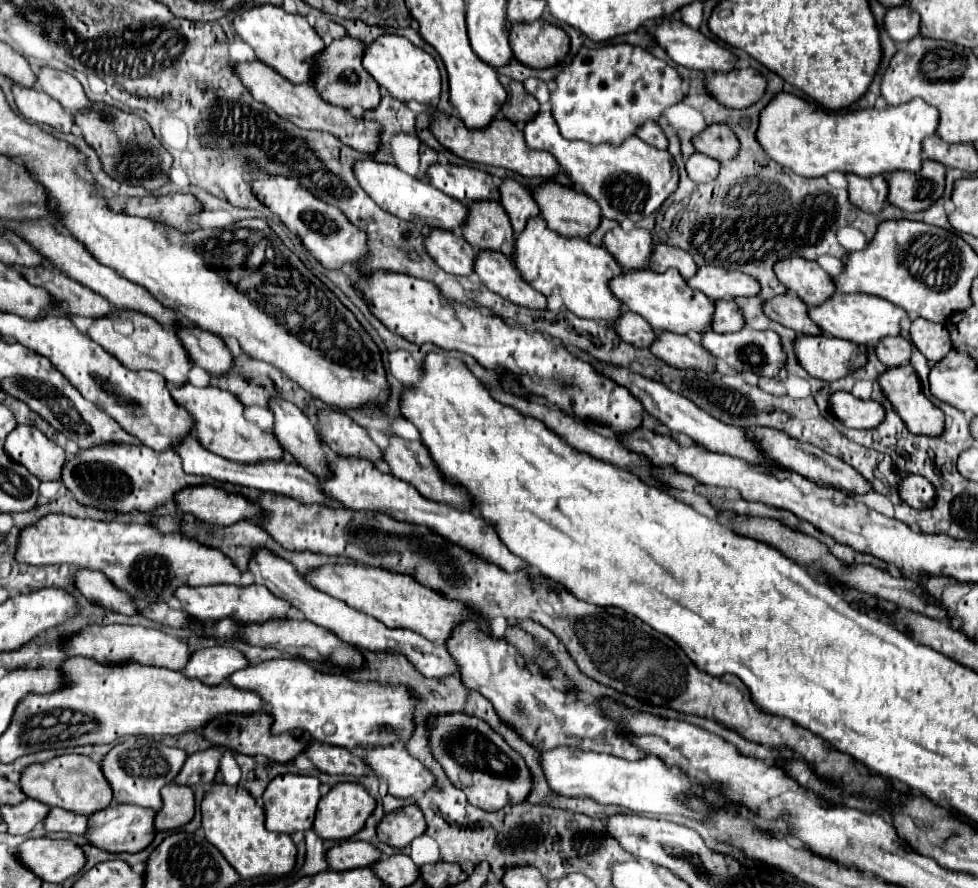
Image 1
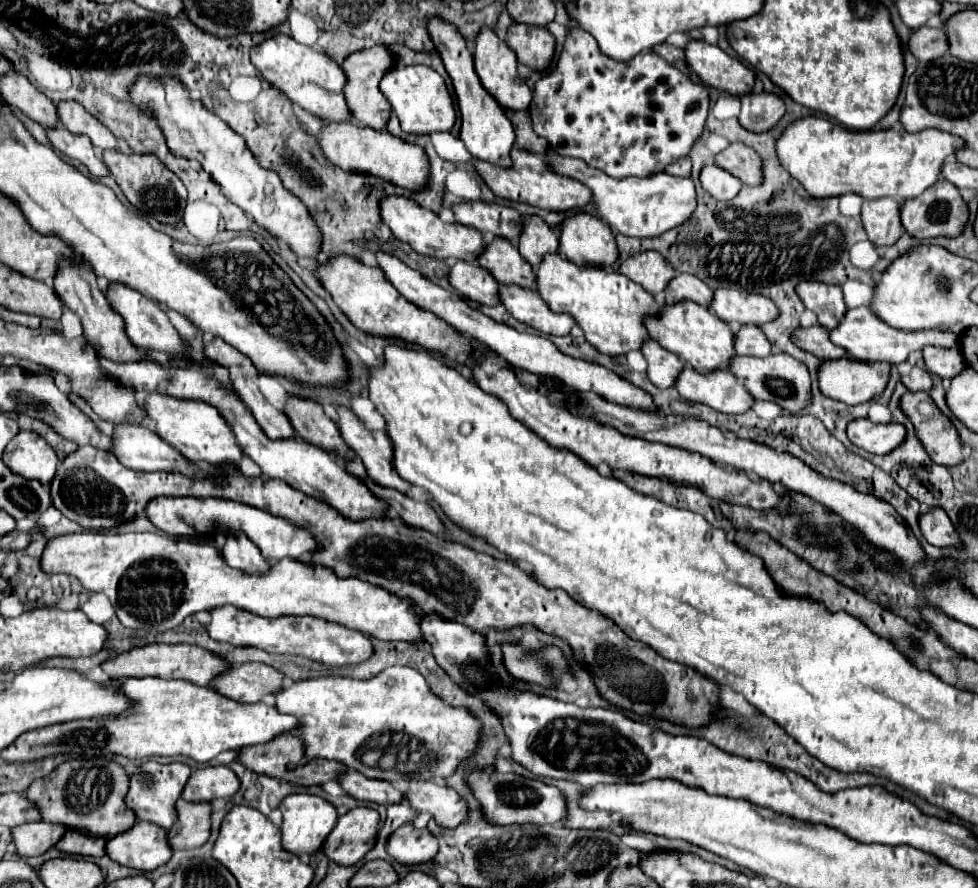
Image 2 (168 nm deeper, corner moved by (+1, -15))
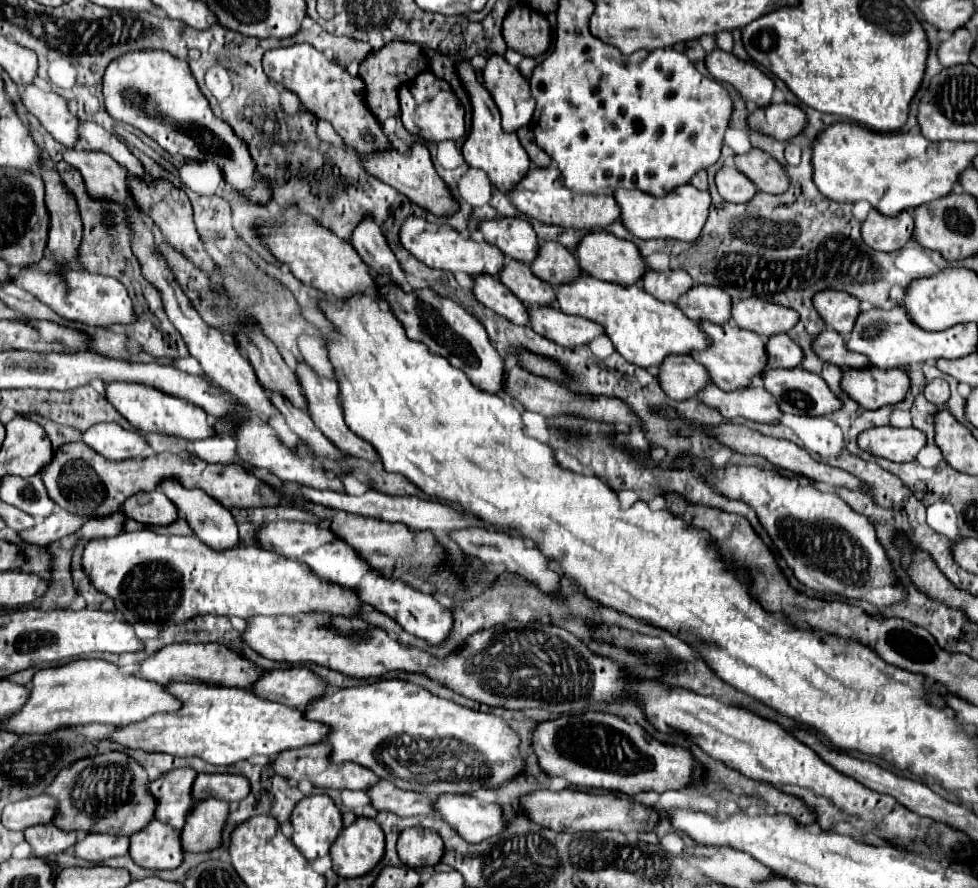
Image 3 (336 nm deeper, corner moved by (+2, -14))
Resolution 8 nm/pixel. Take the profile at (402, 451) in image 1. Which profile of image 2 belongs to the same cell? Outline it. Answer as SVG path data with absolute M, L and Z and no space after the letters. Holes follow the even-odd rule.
M336 407L336 411L340 415L340 423L338 423L340 433L344 441L352 447L352 451L366 465L366 473L370 481L374 481L380 487L390 487L408 495L408 489L412 485L408 481L402 481L396 475L394 463L392 463L392 443L388 435L382 431L370 433L350 409Z

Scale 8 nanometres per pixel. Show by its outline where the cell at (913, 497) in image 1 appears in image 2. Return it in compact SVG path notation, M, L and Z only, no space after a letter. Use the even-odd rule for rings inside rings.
M930 507L926 513L920 513L920 529L922 535L926 537L928 543L938 545L938 547L952 547L952 545L960 545L960 539L948 519L948 515L944 511L940 511L940 507Z

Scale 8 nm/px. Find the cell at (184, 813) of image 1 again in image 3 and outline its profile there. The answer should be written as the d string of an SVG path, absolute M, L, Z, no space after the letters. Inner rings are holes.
M207 798L195 804L181 832L185 852L211 852L221 846L223 828L229 816L225 800Z

